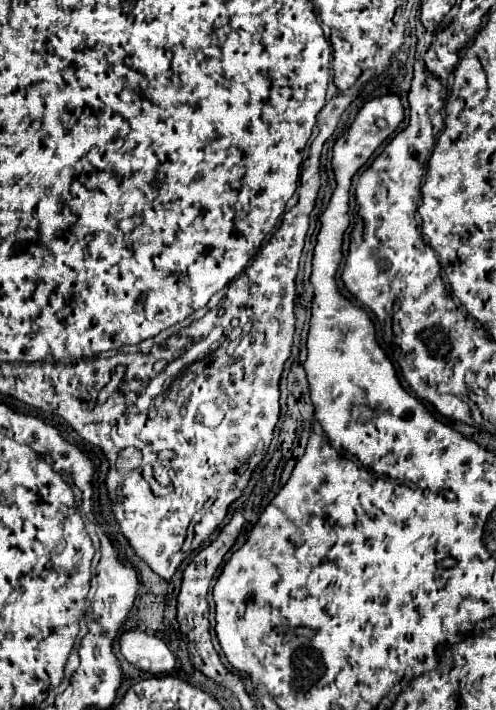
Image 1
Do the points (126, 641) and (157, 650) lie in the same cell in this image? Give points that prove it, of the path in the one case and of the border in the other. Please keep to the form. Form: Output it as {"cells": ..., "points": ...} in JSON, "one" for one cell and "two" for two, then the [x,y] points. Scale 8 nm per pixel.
{"cells":"one","points":[[141,652]]}

